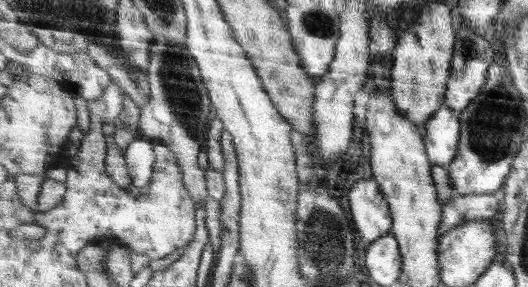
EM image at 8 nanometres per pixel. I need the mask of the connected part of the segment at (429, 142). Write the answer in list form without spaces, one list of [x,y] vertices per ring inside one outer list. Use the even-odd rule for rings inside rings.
[[[441,106],[429,118],[423,134],[429,162],[437,166],[447,166],[457,156],[462,129],[459,116],[453,116],[452,108]]]

